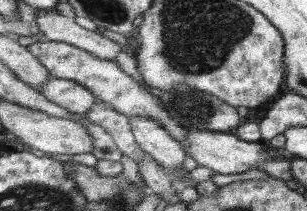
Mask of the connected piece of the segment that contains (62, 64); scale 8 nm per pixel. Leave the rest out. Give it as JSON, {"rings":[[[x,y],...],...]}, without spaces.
{"rings":[[[40,39],[37,43],[28,45],[28,48],[49,69],[53,78],[69,79],[80,83],[83,87],[89,88],[98,100],[110,103],[113,108],[126,116],[147,116],[161,122],[162,126],[168,129],[170,134],[184,145],[184,141],[188,138],[187,128],[173,119],[162,101],[156,96],[154,89],[140,78],[127,75],[115,60],[101,59],[83,48],[75,47],[75,45],[64,41],[41,41]]]}

